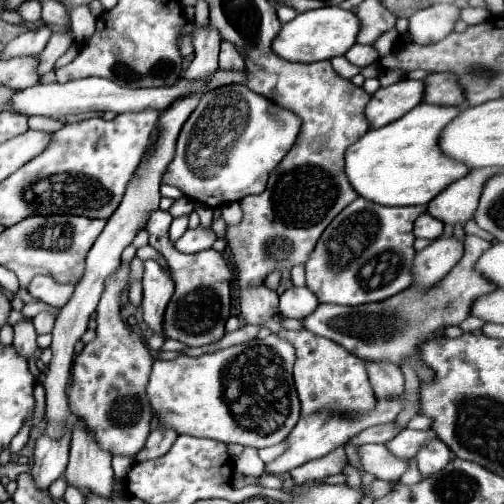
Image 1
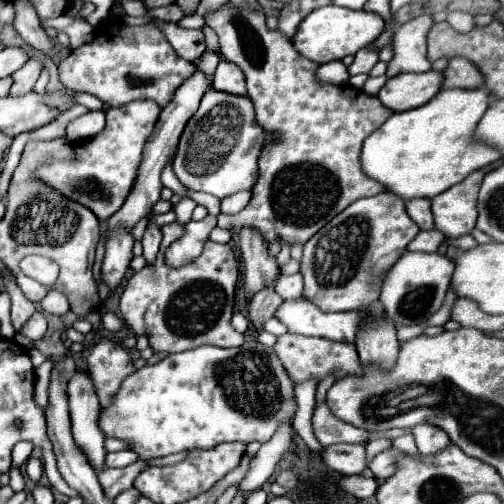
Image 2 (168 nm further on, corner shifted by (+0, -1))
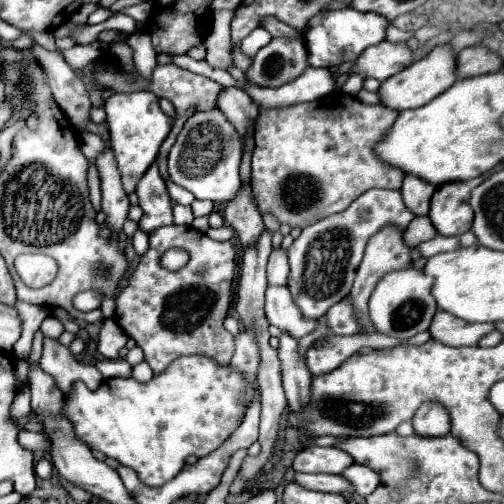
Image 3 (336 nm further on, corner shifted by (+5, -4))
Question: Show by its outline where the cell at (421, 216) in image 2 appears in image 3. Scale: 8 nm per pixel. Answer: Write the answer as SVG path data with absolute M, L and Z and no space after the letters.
M416 176L404 178L404 184L402 184L402 188L400 188L402 200L404 200L406 208L408 208L414 216L428 216L430 198L432 198L434 190L436 190L436 188L432 188L432 184L420 182L420 180L416 180Z

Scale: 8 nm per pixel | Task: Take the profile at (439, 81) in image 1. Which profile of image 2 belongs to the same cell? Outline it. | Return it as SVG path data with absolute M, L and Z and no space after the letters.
M453 57L445 69L443 89L461 87L461 89L477 89L483 87L483 73L465 57Z

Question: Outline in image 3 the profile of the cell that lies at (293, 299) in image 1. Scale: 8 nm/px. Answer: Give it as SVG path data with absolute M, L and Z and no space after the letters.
M282 248L272 250L270 260L268 260L268 284L270 286L288 286L290 278L290 266L288 258Z

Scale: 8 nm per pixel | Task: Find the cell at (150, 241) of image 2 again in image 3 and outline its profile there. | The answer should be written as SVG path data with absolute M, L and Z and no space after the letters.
M152 164L152 168L140 180L136 194L140 198L140 208L144 210L144 216L138 222L142 232L152 234L156 228L172 224L170 196L168 196L164 180L158 174L156 164Z

